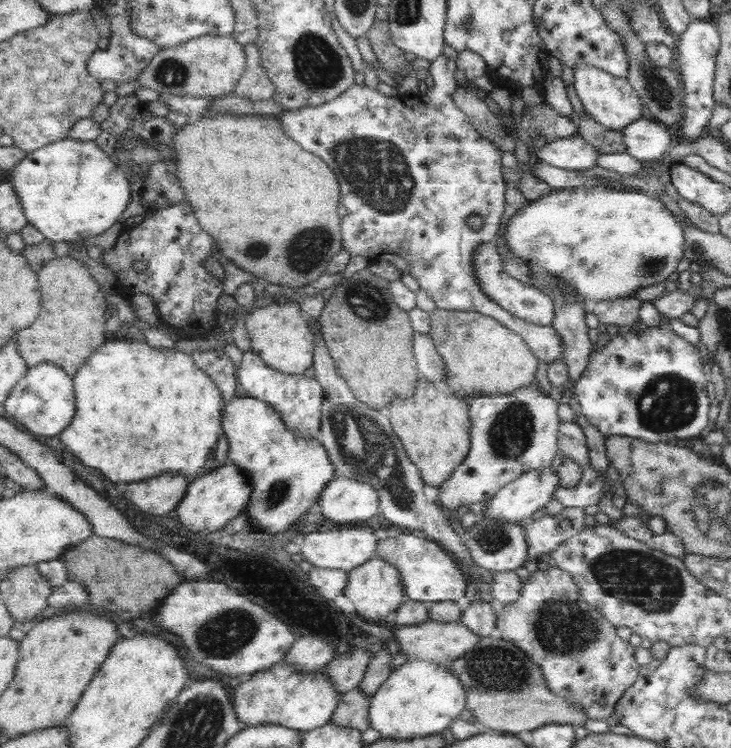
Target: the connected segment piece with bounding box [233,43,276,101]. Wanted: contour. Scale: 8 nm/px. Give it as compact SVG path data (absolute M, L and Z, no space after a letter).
M253 43L244 45L244 48L248 56L248 69L233 94L253 101L270 100L276 93L276 87L261 62L261 51Z

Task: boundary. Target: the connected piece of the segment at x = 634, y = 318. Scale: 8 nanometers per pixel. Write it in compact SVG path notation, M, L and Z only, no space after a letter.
M625 296L613 300L601 300L588 307L597 321L611 331L638 322L638 310L642 301Z

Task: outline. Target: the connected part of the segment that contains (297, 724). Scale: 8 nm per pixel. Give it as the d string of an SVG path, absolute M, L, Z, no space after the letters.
M283 661L274 665L272 669L255 673L249 680L244 679L231 693L237 716L247 727L280 724L281 726L288 726L293 730L301 730L303 732L312 731L328 725L337 710L337 705L340 704L340 698L342 696L340 691L334 686L332 678L326 672L299 671L293 665L289 665Z

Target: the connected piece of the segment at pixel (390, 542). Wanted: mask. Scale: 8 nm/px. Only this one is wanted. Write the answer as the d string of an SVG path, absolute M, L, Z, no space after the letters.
M401 534L381 540L375 557L385 559L387 563L393 564L401 571L408 599L425 604L445 602L445 600L456 603L465 594L467 582L465 582L461 570L457 568L457 564L445 554L445 548L423 535Z

